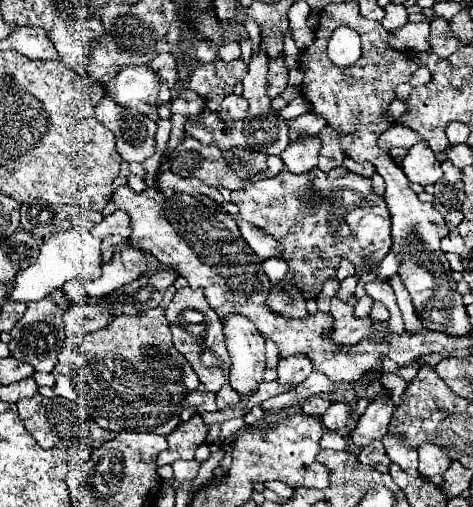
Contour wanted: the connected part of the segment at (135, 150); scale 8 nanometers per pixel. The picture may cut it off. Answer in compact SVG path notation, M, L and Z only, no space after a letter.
M107 93L95 107L95 117L117 137L117 153L125 161L145 161L155 151L157 125L129 107L115 103Z

